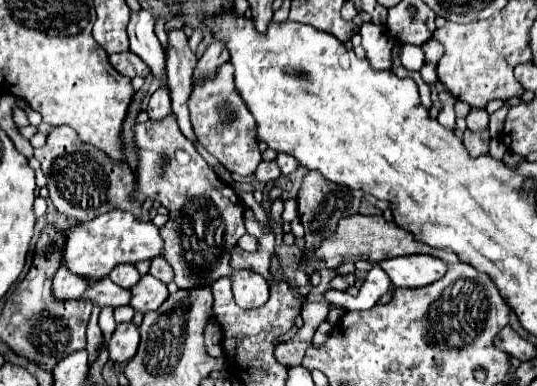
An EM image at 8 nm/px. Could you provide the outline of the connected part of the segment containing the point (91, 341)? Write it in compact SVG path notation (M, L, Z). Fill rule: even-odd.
M94 306L94 312L92 312L92 316L90 316L90 319L87 324L86 350L88 352L89 362L93 362L95 360L97 356L97 346L103 339L102 331L98 325L99 314L100 314L100 308L98 308L98 306Z

